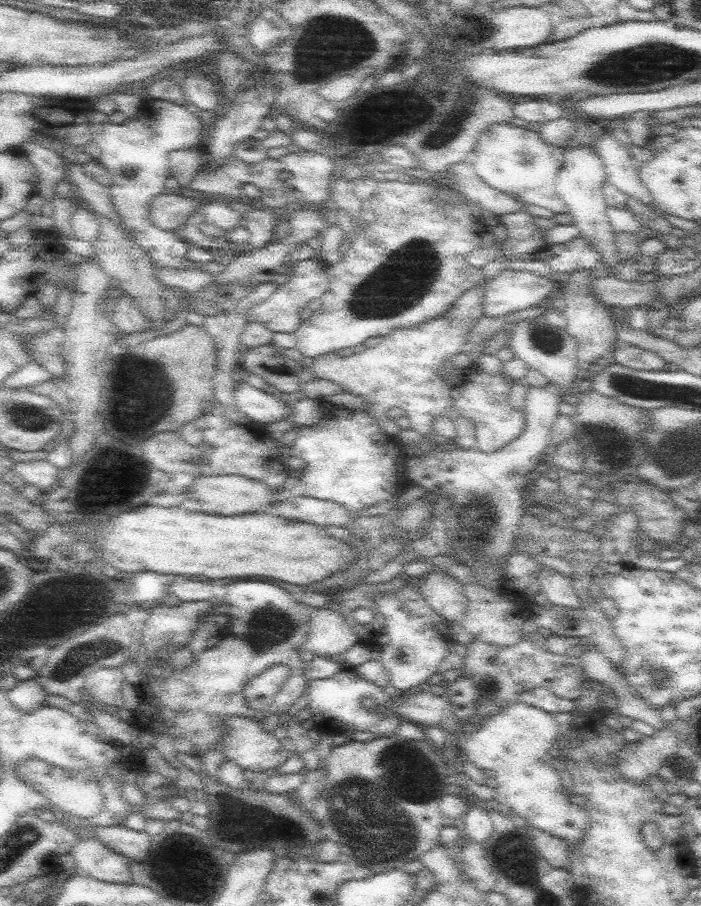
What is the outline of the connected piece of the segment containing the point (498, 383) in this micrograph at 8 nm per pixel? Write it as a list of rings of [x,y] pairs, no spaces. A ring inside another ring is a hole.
[[[470,361],[469,366],[465,368],[457,368],[451,364],[442,367],[441,377],[451,387],[454,402],[452,413],[463,416],[475,424],[476,448],[482,452],[496,452],[516,440],[525,431],[527,414],[524,408],[514,409],[510,404],[510,388],[515,382],[503,371],[493,375],[484,373]],[[451,367],[454,367],[454,374],[450,373]]]

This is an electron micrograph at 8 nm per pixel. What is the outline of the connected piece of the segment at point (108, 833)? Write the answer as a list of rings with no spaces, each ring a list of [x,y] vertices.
[[[122,822],[116,826],[96,826],[93,832],[98,840],[114,852],[119,852],[135,862],[144,862],[147,859],[152,836],[144,830],[132,830]]]

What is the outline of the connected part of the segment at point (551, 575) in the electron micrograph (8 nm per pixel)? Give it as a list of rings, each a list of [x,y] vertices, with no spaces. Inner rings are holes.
[[[543,566],[537,572],[541,592],[553,605],[578,609],[581,607],[577,592],[572,586],[571,577],[549,567]]]

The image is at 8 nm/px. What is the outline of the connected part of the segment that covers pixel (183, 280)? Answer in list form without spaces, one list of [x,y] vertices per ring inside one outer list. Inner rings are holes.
[[[161,266],[158,269],[158,274],[160,283],[167,292],[186,291],[195,293],[206,288],[215,277],[211,272],[193,266],[186,269],[172,269]]]

